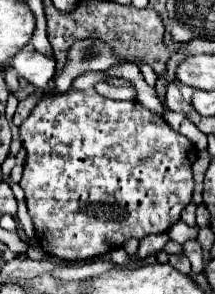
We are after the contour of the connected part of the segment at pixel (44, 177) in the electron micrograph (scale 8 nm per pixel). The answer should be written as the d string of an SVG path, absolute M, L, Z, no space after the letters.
M70 89L62 95L44 95L36 107L32 109L30 117L20 125L20 141L22 147L26 149L28 157L24 163L24 175L20 181L20 187L26 193L26 203L28 203L28 213L34 221L36 227L36 239L42 245L42 249L52 255L58 257L62 261L68 263L82 263L82 261L90 261L92 257L110 253L112 249L120 247L124 241L128 239L144 239L148 235L156 235L156 233L166 233L174 223L180 221L180 213L182 209L192 201L192 189L194 189L194 179L192 179L192 163L198 157L196 147L180 133L176 133L170 125L166 125L166 121L148 111L146 107L142 107L138 101L112 101L106 99L102 95L98 95L94 89L88 91L78 91L78 89Z

